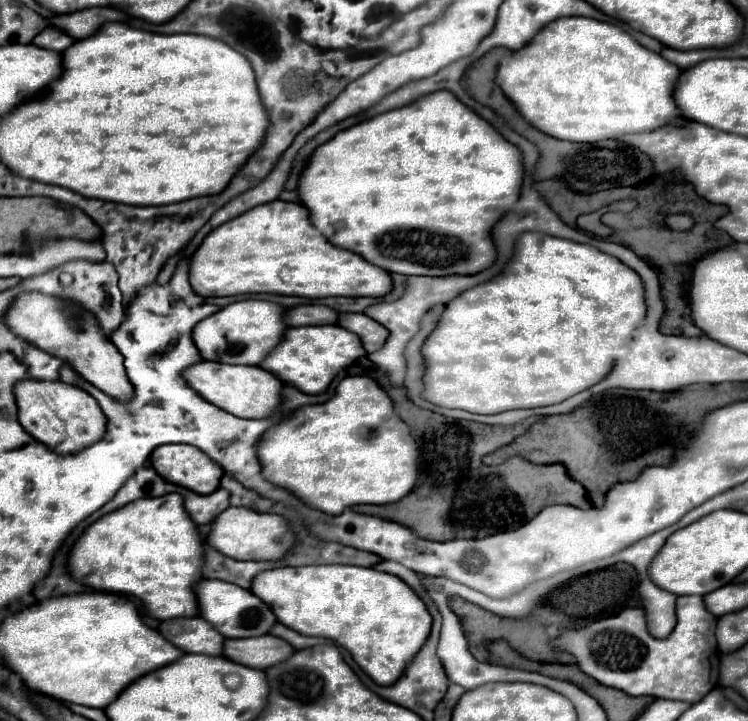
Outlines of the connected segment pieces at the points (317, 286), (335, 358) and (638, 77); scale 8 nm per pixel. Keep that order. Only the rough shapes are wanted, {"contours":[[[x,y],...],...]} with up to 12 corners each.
{"contours":[[[270,201],[210,231],[200,297],[382,297],[390,275]],[[340,325],[288,327],[260,363],[302,393],[366,351]],[[562,17],[498,65],[516,111],[592,143],[678,117],[680,67]]]}

